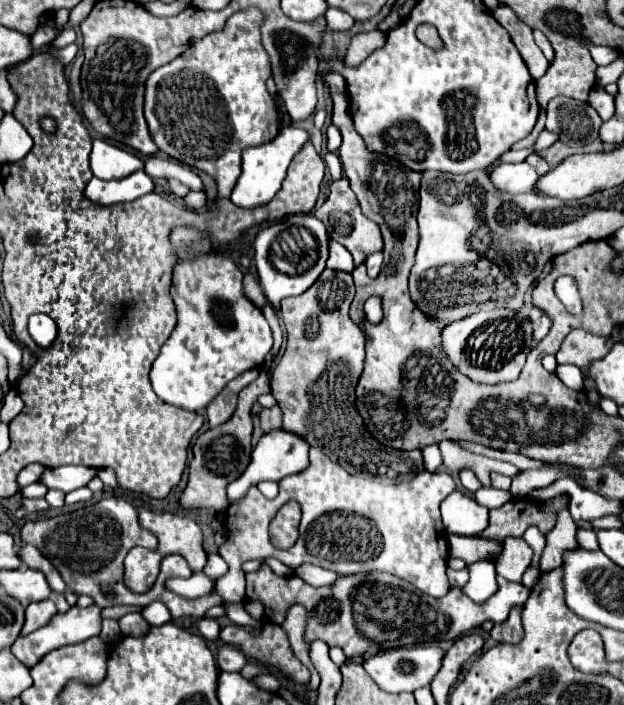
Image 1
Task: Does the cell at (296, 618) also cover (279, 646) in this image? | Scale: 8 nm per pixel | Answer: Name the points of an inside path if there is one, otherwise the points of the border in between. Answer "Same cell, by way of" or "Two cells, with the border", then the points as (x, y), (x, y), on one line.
Two cells, with the border (281, 625), (287, 633), (295, 656), (311, 671), (311, 679), (306, 687)

